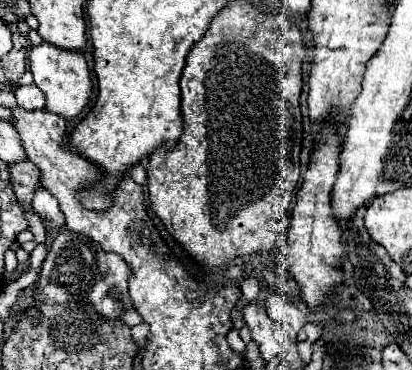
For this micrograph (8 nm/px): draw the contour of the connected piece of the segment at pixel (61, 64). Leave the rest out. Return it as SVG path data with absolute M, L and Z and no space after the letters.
M34 45L30 51L30 71L34 75L34 83L46 95L46 109L58 113L66 119L74 119L90 99L92 81L88 73L88 65L82 53L66 53L66 49L58 49L56 45Z

